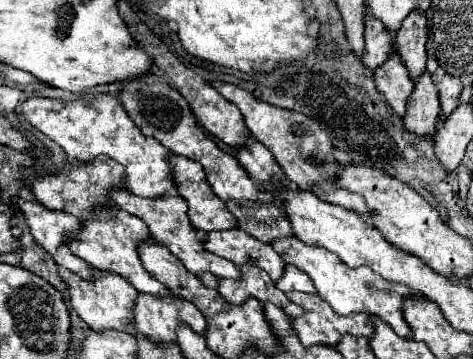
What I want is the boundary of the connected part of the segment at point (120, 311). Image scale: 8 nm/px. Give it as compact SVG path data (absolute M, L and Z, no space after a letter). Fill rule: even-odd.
M102 271L98 273L98 277L94 281L84 281L78 275L70 275L66 283L70 287L72 307L76 309L80 319L90 329L94 329L94 331L116 329L116 331L124 331L130 335L138 335L136 325L134 325L134 305L136 305L138 291L130 283L120 279L116 273L102 273Z

